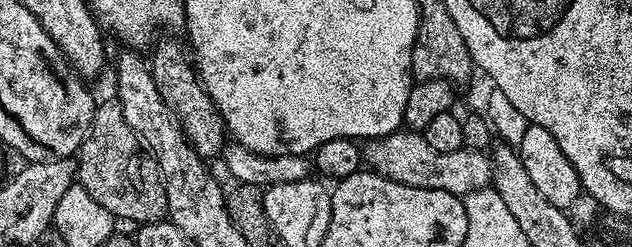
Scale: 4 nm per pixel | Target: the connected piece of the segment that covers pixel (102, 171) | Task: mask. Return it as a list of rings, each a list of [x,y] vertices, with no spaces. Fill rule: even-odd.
[[[118,99],[96,104],[93,123],[77,154],[77,181],[120,222],[135,221],[136,226],[141,226],[167,217],[167,196],[159,165],[133,127],[125,123],[125,111],[121,111]]]

